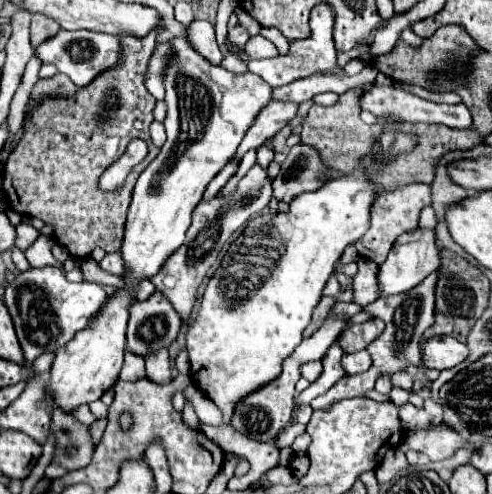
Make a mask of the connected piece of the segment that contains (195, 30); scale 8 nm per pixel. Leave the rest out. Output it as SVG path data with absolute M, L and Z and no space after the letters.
M194 20L188 26L182 26L180 22L176 22L176 26L178 26L178 34L182 32L186 36L186 40L190 42L190 46L198 54L208 58L210 64L222 62L222 54L218 50L216 36L214 36L214 26L208 20Z

